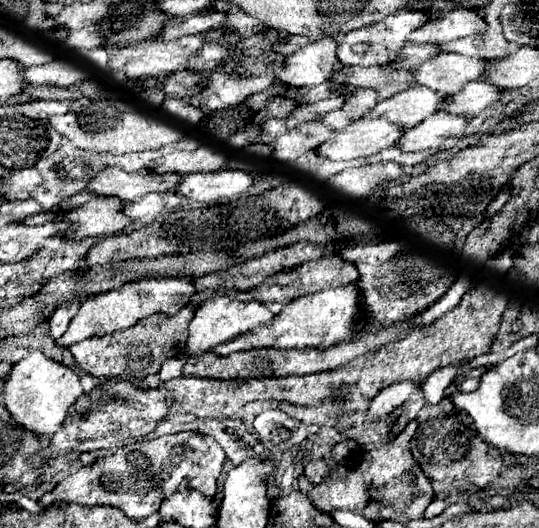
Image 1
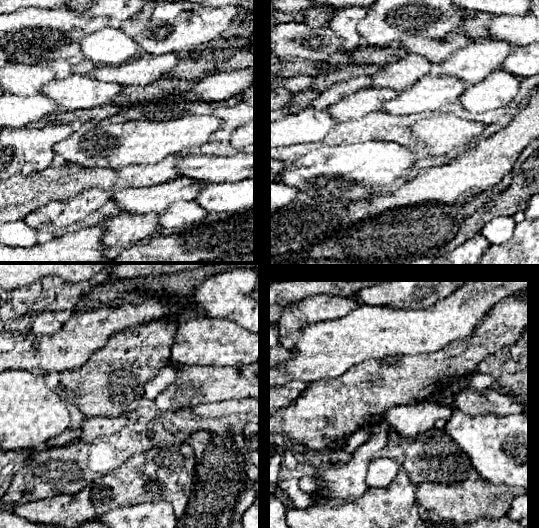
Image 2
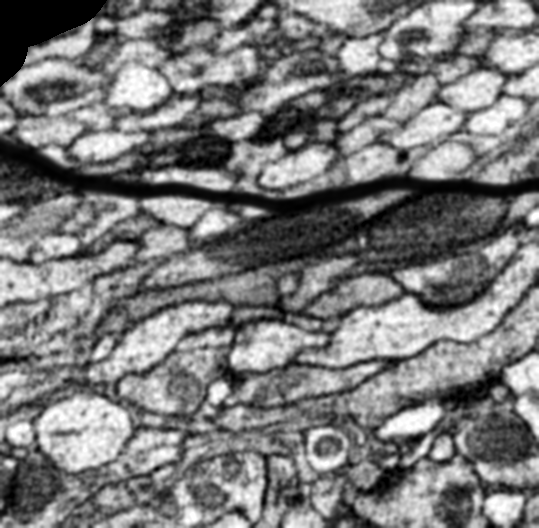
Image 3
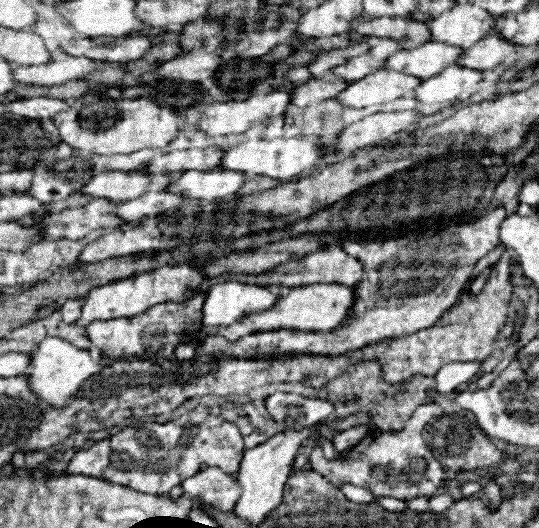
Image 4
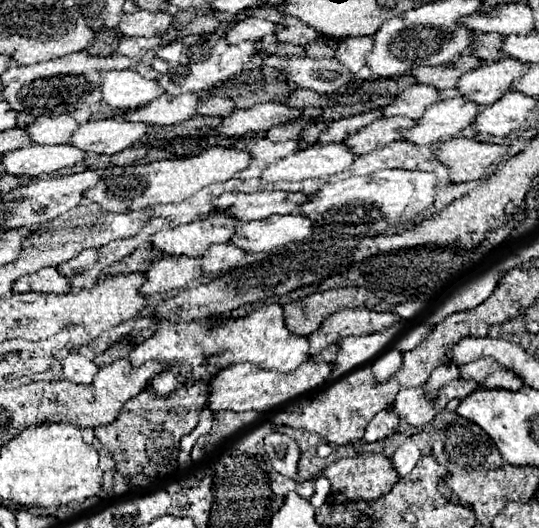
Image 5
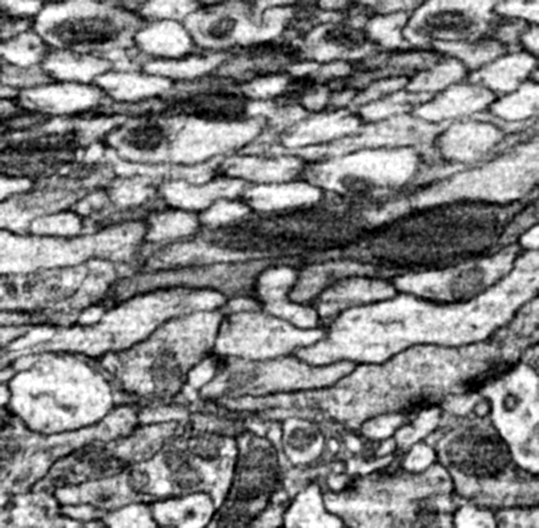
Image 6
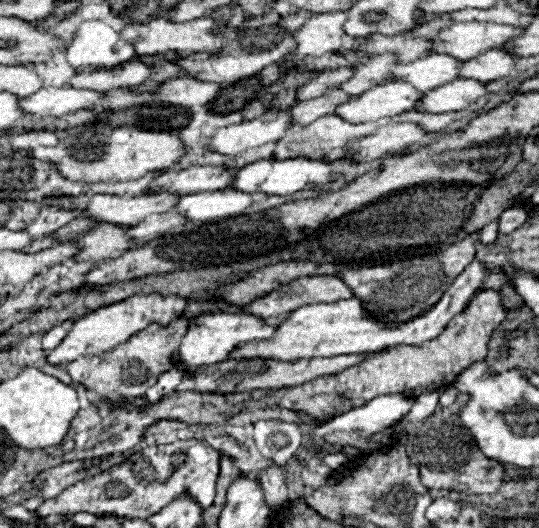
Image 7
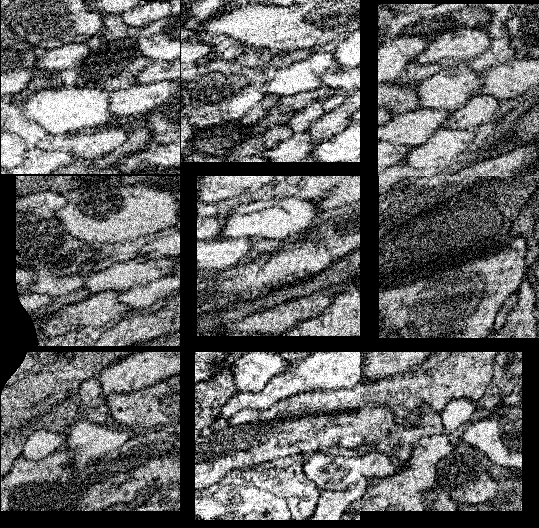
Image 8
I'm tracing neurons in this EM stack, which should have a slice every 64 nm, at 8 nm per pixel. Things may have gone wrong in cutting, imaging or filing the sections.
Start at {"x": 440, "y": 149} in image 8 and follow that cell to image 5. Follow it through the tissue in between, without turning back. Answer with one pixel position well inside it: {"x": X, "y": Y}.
{"x": 512, "y": 113}

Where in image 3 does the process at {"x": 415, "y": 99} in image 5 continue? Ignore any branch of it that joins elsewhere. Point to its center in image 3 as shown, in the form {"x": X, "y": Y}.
{"x": 413, "y": 98}

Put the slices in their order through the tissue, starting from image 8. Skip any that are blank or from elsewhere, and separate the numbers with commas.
8, 4, 1, 7, 3, 6, 2, 5

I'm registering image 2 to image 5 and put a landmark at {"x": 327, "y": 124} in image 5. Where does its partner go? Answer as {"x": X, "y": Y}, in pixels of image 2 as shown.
{"x": 327, "y": 90}

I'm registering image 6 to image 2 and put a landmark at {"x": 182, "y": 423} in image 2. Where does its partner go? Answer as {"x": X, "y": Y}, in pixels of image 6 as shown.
{"x": 223, "y": 415}

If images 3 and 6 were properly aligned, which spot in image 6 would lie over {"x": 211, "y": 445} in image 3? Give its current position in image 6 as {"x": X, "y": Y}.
{"x": 188, "y": 424}

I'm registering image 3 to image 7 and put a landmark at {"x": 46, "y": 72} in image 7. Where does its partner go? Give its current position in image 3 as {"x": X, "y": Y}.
{"x": 78, "y": 118}

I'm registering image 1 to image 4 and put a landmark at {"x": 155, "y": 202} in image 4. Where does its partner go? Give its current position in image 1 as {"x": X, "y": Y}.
{"x": 147, "y": 205}

